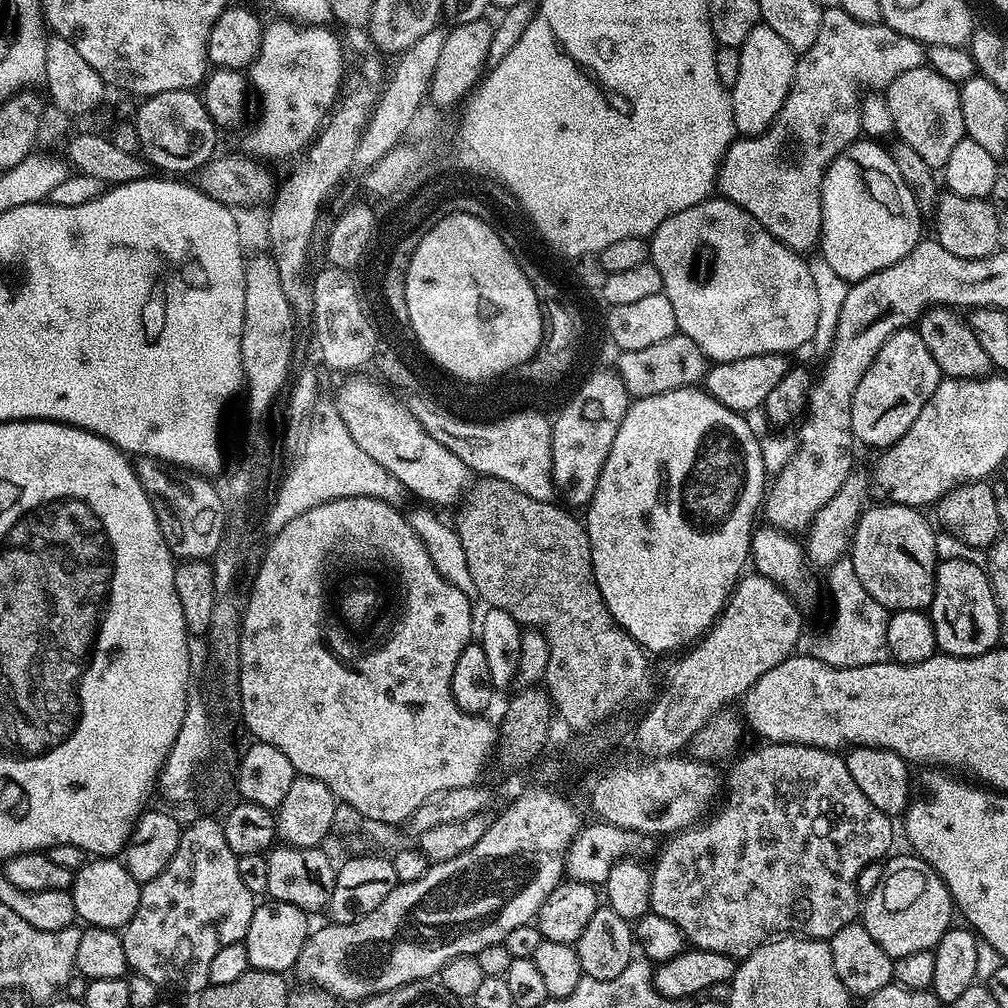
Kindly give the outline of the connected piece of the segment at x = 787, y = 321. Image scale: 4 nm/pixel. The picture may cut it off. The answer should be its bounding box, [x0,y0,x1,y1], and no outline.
[650,198,818,361]

